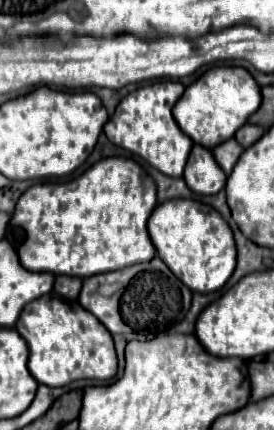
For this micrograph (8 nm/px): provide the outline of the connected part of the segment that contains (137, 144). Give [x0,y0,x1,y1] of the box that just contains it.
[105,82,193,176]

